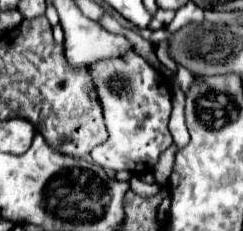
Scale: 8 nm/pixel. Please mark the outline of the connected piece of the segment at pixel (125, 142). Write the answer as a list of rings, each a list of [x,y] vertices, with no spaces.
[[[138,53],[124,55],[120,59],[102,59],[90,65],[94,87],[98,93],[98,99],[102,101],[104,109],[104,121],[108,129],[108,139],[98,145],[92,151],[92,159],[112,171],[130,171],[132,175],[144,175],[154,169],[158,163],[158,157],[162,151],[166,151],[172,145],[172,135],[168,131],[168,119],[172,113],[172,83],[168,77],[164,77],[158,69],[154,69],[146,59],[142,59]]]

